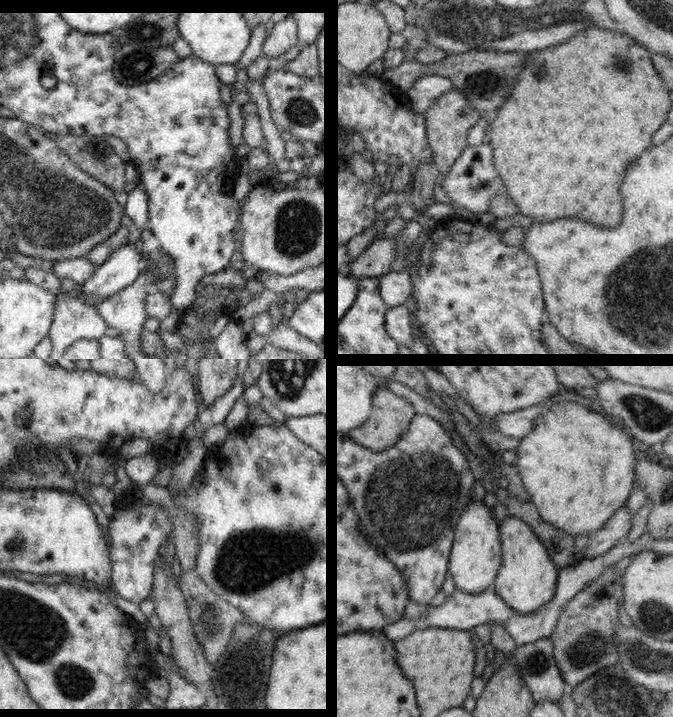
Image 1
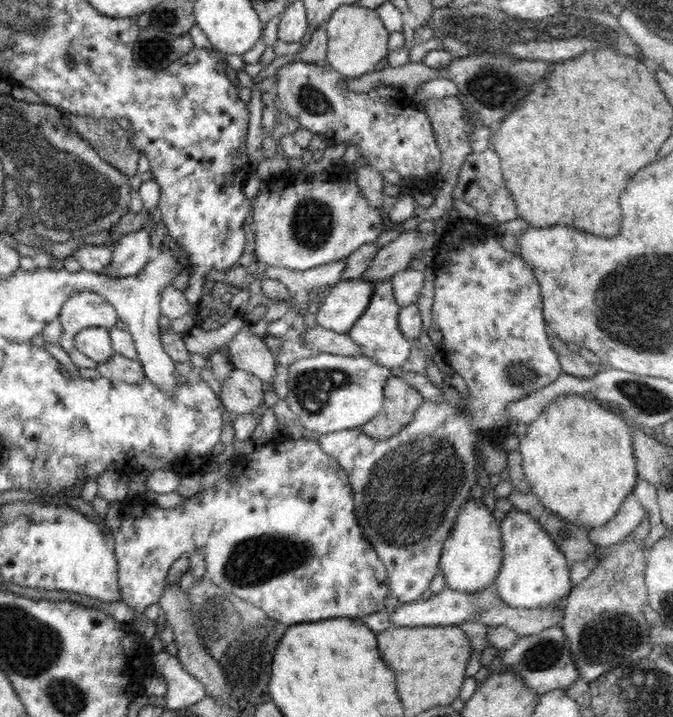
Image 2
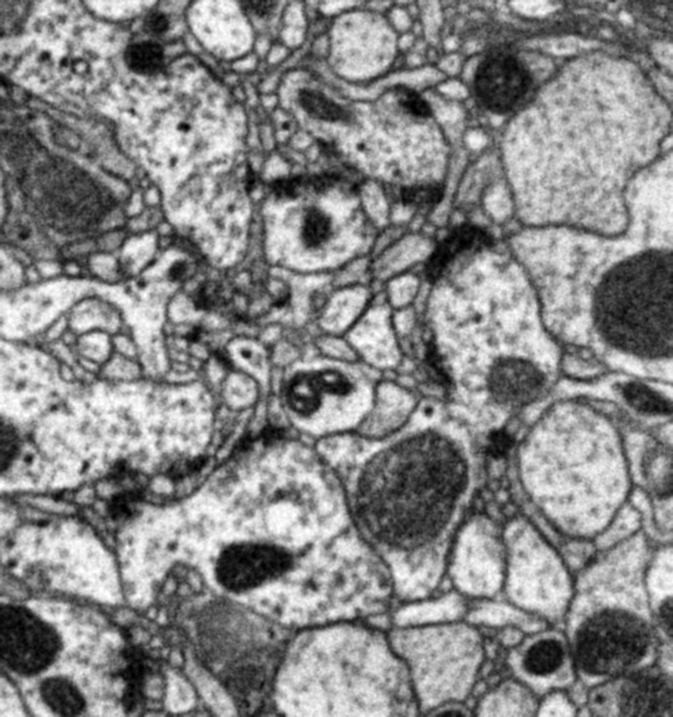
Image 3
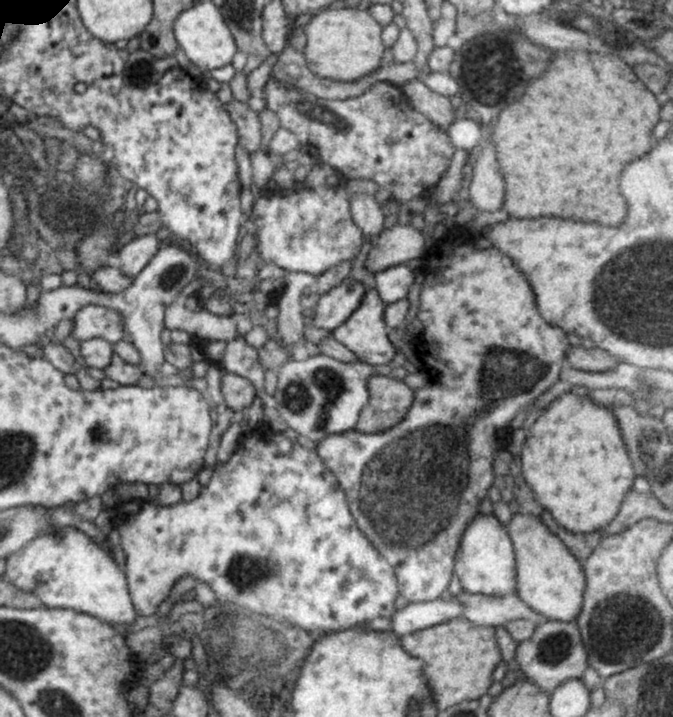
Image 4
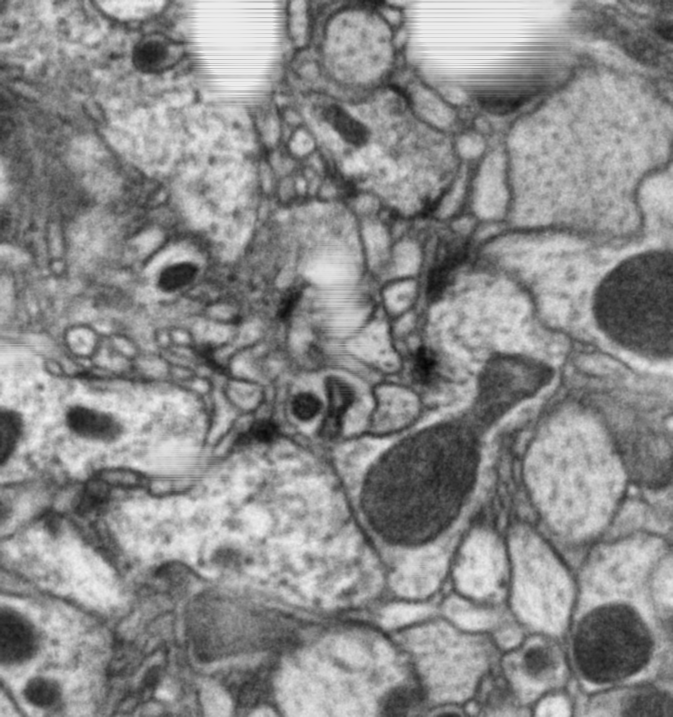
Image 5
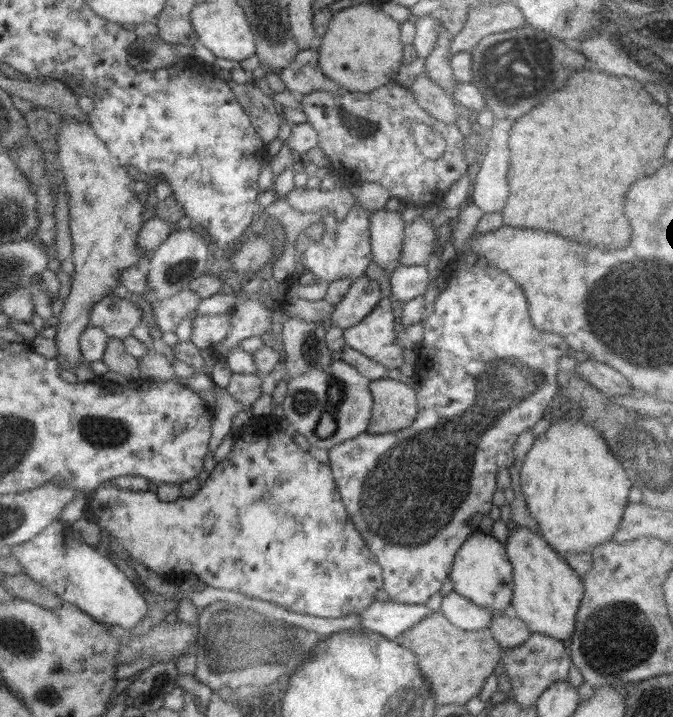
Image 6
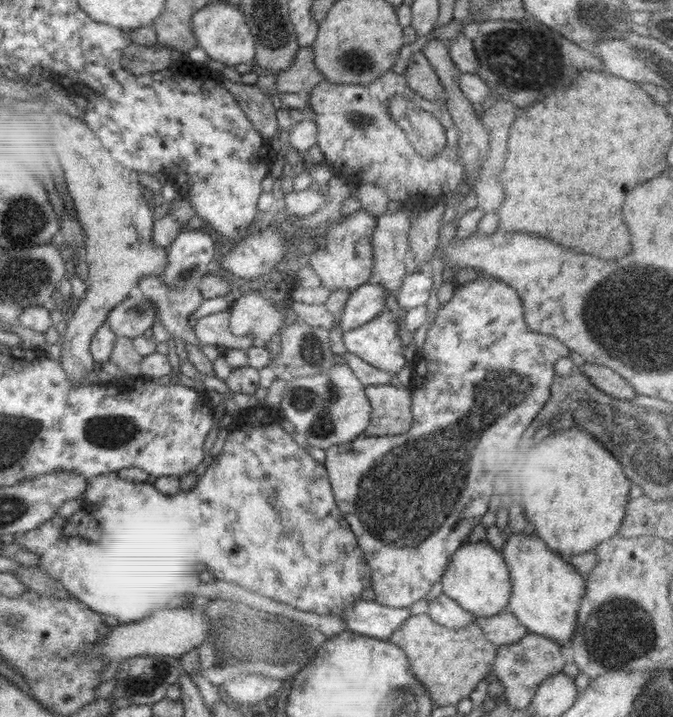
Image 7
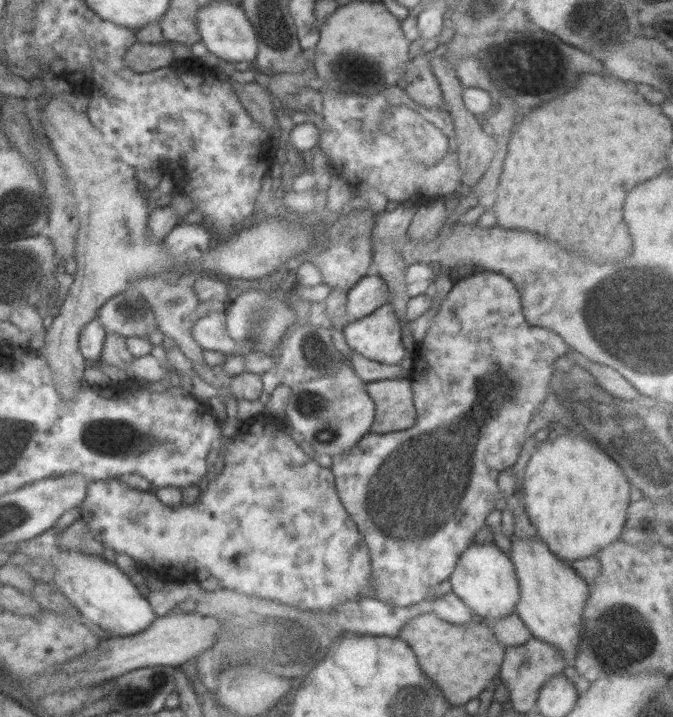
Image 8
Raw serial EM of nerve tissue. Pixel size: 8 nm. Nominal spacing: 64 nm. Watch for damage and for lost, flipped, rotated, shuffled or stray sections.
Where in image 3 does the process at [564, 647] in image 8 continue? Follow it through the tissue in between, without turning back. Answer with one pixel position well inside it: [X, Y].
[538, 582]

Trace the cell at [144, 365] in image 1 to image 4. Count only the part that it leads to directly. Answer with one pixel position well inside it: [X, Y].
[143, 306]

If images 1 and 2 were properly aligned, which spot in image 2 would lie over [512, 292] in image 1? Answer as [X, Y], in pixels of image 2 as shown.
[516, 293]

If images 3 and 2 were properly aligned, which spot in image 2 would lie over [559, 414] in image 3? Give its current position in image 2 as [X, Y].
[563, 411]

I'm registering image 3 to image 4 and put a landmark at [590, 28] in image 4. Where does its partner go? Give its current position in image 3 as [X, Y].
[607, 37]

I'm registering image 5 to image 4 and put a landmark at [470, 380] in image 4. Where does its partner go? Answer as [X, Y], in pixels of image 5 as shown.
[475, 386]

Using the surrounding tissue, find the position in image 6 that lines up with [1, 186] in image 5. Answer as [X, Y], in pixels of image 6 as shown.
[4, 186]

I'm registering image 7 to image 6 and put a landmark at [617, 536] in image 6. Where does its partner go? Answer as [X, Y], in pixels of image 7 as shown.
[617, 532]

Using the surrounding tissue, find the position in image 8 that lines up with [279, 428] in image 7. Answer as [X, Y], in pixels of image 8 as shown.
[284, 436]

